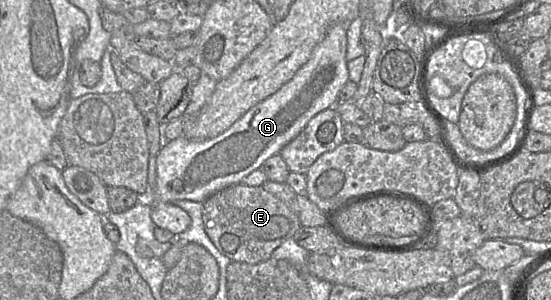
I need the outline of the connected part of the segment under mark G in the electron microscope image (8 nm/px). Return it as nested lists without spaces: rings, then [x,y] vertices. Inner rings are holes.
[[[348,24],[331,26],[325,38],[312,51],[309,60],[299,68],[290,81],[250,108],[223,133],[206,140],[190,140],[185,136],[179,136],[172,141],[165,141],[157,154],[156,185],[151,192],[150,200],[164,203],[190,200],[202,203],[215,192],[241,183],[244,177],[260,168],[269,157],[280,154],[281,149],[300,134],[312,117],[334,107],[338,102],[338,94],[349,80],[346,59],[347,29]]]

